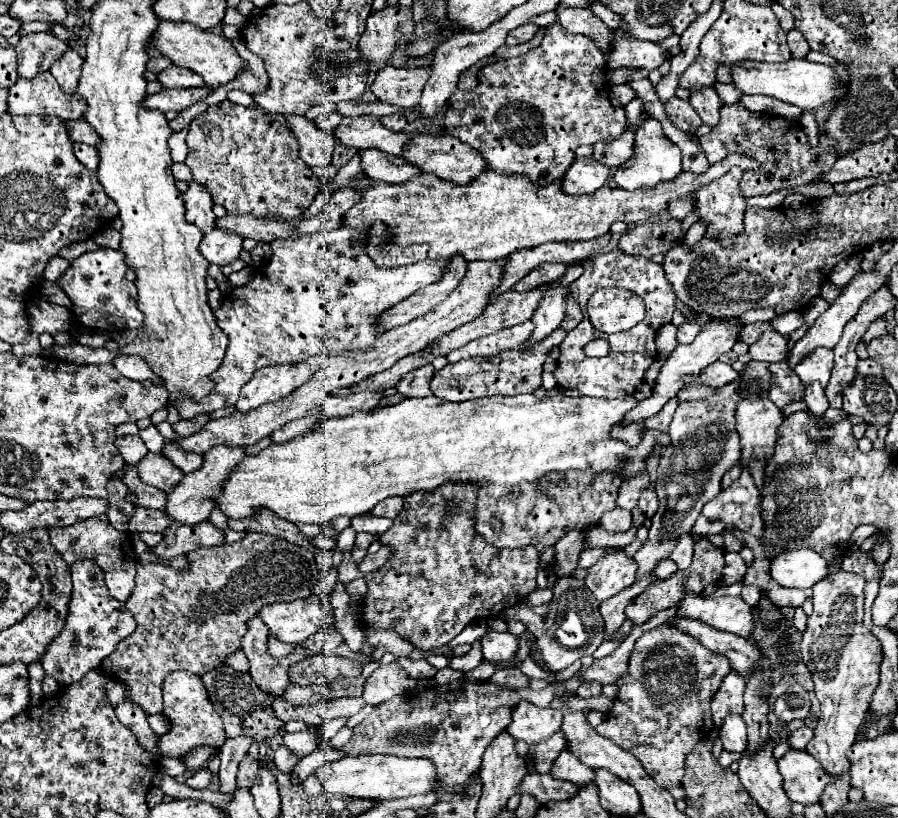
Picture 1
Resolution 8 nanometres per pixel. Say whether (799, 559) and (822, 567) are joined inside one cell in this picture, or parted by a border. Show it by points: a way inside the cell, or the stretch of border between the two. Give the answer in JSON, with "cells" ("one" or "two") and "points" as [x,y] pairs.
{"cells":"one","points":[[811,562]]}

